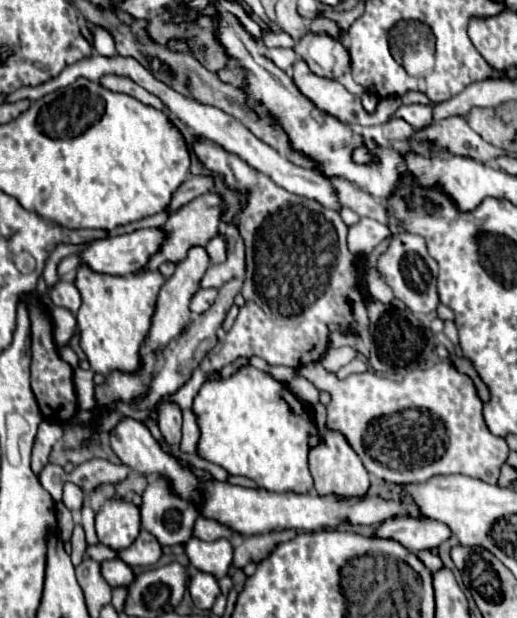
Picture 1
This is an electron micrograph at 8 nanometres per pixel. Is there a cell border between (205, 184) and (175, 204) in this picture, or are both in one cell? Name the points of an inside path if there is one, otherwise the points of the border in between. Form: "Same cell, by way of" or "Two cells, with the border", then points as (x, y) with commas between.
Same cell, by way of (189, 193)

